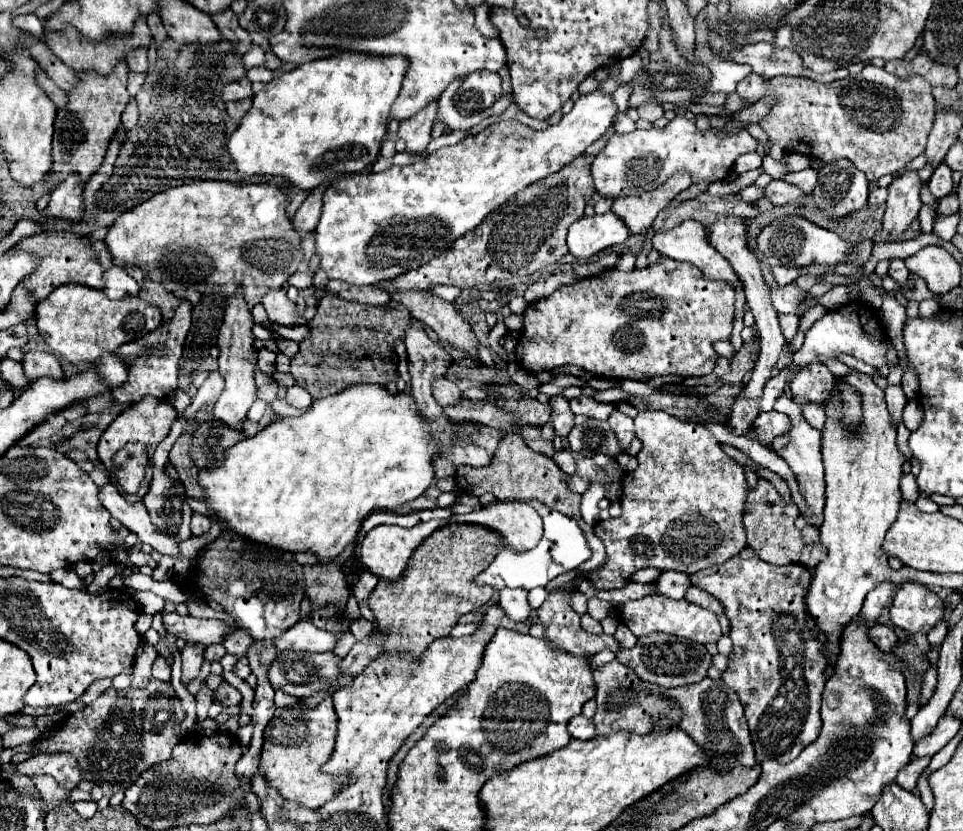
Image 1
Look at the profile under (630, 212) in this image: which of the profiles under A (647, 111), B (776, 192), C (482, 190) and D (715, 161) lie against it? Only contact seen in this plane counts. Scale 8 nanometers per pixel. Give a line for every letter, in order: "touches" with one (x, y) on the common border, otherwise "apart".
A: apart
B: apart
C: apart
D: touches (657, 186)

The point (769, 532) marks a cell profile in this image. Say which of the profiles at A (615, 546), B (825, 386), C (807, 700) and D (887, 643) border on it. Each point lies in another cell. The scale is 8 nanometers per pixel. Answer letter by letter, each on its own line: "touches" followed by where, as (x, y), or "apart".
A: touches (741, 518)
B: apart
C: touches (769, 562)
D: apart

